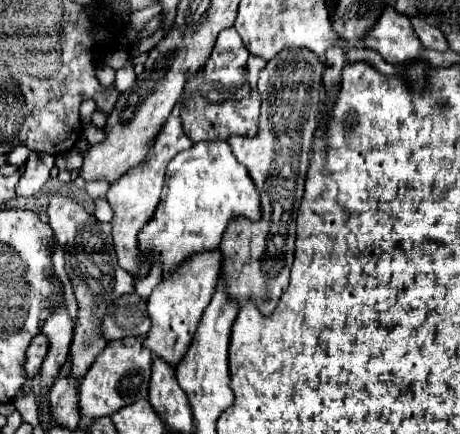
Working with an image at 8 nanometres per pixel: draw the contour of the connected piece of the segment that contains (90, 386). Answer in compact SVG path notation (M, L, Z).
M143 336L111 340L109 346L97 356L89 374L81 380L81 386L79 386L81 414L91 418L103 418L103 416L115 414L127 404L147 398L151 364L153 364L153 354L143 346Z

